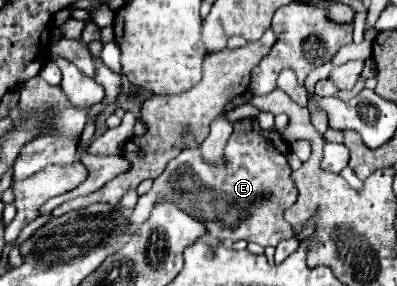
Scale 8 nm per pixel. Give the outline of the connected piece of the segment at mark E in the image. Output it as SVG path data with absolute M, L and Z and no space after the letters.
M256 118L238 120L226 144L226 166L214 168L202 160L198 150L182 150L166 164L160 178L154 180L152 190L138 198L130 216L132 232L136 230L134 226L148 220L158 202L170 202L188 216L202 220L208 234L222 244L230 246L238 240L246 240L264 248L276 246L282 238L292 236L292 226L282 218L282 212L296 200L296 188L290 180L292 170L284 158L286 150L284 138L278 132L262 130Z

